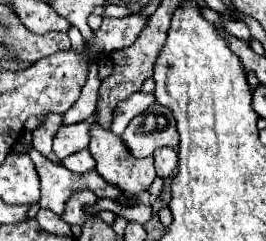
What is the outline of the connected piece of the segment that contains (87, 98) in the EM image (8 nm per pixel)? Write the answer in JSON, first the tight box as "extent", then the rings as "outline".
{"extent":[63,58,101,124],"outline":[[[100,58],[89,60],[89,76],[87,76],[87,82],[83,86],[83,92],[81,92],[79,100],[63,114],[63,124],[75,124],[75,122],[87,120],[95,112],[97,90],[99,90],[99,84],[101,84],[101,80],[97,78],[99,62]]]}

